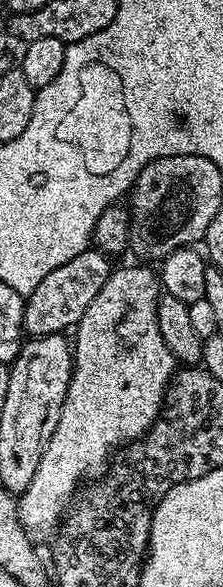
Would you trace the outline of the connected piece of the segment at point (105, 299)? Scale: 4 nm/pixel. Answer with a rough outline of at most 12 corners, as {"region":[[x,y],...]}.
{"region":[[119,268],[75,326],[73,376],[17,499],[34,540],[157,422],[175,360],[162,284]]}

